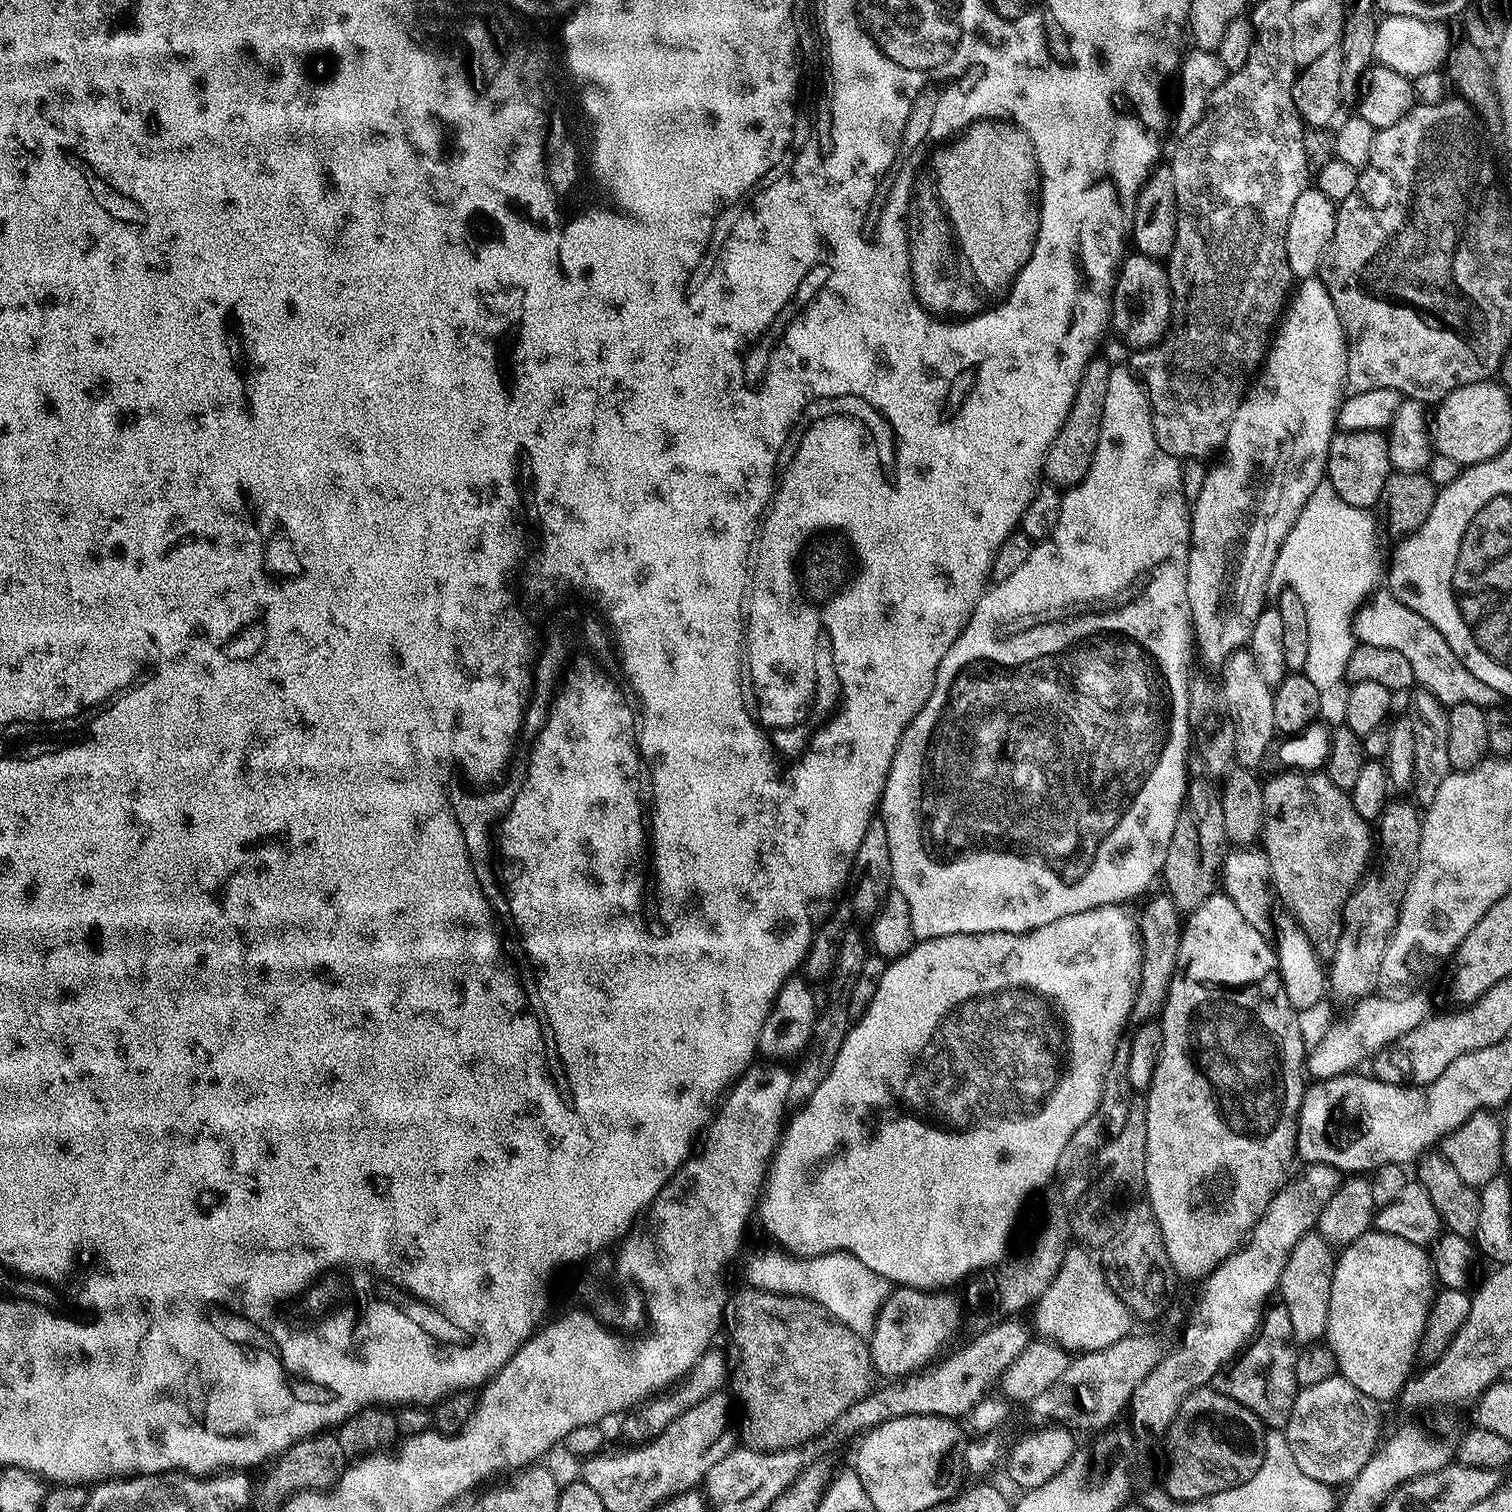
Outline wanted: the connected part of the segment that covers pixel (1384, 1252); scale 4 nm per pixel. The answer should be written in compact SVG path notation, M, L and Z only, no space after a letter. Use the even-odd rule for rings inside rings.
M1373 1230L1362 1234L1362 1238L1339 1253L1334 1282L1330 1286L1326 1343L1330 1350L1334 1350L1337 1373L1358 1386L1358 1390L1371 1400L1385 1402L1399 1397L1413 1375L1412 1363L1417 1363L1428 1311L1438 1291L1433 1257L1424 1252L1427 1251L1421 1245L1406 1242L1406 1238Z

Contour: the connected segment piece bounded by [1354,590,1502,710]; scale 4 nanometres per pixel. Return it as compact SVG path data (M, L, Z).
M1377 590L1365 600L1364 605L1356 612L1354 621L1356 639L1361 644L1370 646L1386 646L1390 650L1398 650L1406 662L1410 662L1410 670L1414 670L1416 684L1425 688L1438 702L1445 706L1454 704L1473 704L1485 710L1491 710L1501 703L1501 696L1494 686L1486 686L1479 678L1474 678L1466 666L1450 650L1446 638L1434 630L1410 606L1398 602L1387 590Z

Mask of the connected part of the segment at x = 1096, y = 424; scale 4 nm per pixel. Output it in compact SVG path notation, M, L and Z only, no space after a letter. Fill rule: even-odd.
M1094 358L1086 366L1083 378L1078 382L1074 402L1062 422L1062 430L1054 438L1044 459L1043 479L1061 490L1081 484L1090 470L1094 450L1098 446L1098 434L1102 430L1102 406L1106 402L1106 385L1113 365L1101 358Z

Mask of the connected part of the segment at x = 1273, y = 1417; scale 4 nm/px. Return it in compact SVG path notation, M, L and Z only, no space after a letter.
M1283 1302L1269 1303L1260 1313L1260 1325L1255 1334L1218 1369L1210 1383L1222 1394L1234 1398L1234 1402L1242 1402L1242 1406L1254 1410L1260 1421L1272 1430L1283 1430L1287 1426L1296 1401L1298 1385L1294 1378L1294 1362L1298 1348L1292 1339L1293 1334L1290 1313Z

